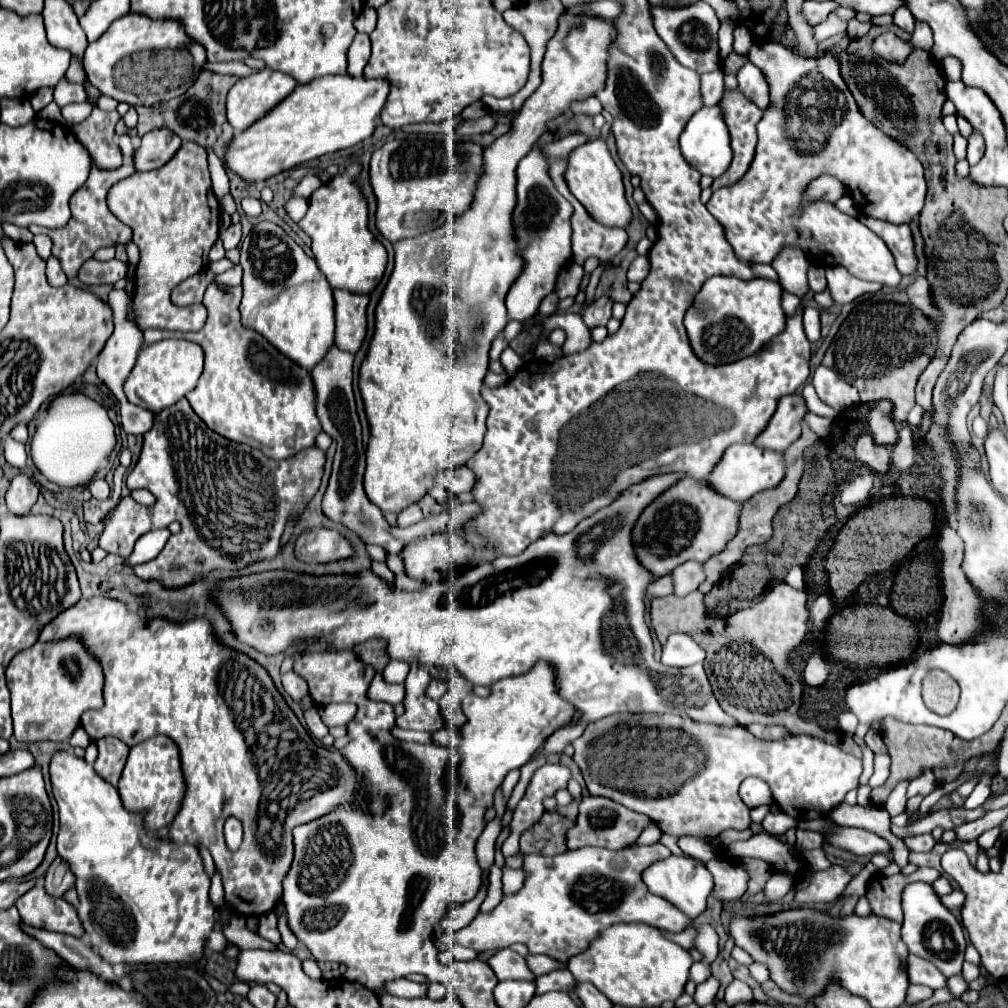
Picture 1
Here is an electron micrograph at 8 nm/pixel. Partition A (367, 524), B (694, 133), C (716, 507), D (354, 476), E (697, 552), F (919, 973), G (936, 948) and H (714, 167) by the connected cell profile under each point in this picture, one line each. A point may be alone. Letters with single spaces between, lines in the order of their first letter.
A D
B H
C E
F
G

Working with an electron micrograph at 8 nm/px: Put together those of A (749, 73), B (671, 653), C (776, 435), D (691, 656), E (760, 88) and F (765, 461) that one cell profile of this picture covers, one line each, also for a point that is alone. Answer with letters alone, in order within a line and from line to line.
A E
B D
C
F

